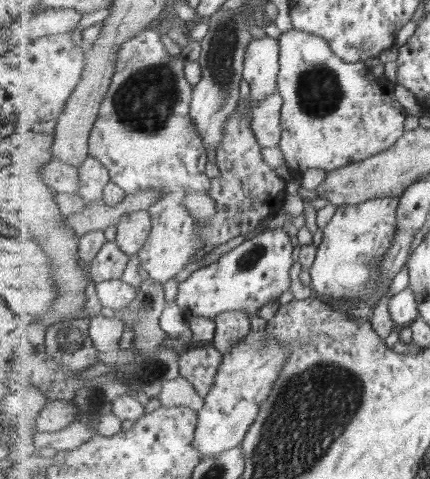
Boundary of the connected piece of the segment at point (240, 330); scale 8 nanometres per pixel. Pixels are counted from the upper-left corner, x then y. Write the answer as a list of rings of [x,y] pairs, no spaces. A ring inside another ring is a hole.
[[[228,311],[220,313],[215,319],[217,329],[213,338],[213,346],[221,353],[234,348],[250,333],[250,315],[248,311]]]

